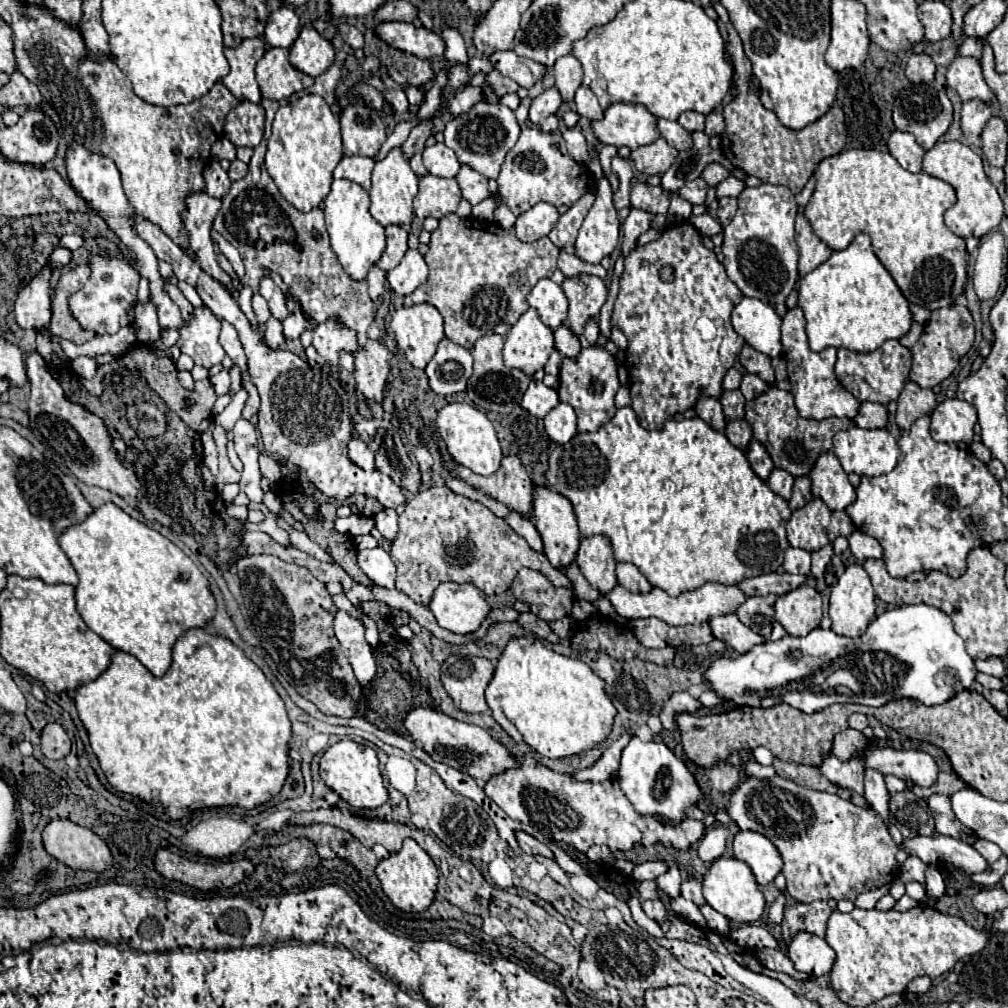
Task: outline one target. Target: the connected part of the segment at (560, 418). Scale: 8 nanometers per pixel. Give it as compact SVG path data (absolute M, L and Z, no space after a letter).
M558 403L546 417L544 417L546 433L556 443L568 443L576 431L576 413L566 403Z

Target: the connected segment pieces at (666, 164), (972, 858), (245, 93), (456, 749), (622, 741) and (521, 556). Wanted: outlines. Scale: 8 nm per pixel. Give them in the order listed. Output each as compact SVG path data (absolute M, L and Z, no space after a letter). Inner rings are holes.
M664 137L656 139L654 143L650 145L644 145L644 147L638 147L632 151L632 163L634 167L650 177L650 175L656 175L656 173L664 173L666 169L670 169L670 165L674 163L678 151L666 143Z
M944 835L906 839L904 849L908 855L922 859L926 865L952 863L954 867L966 871L968 875L982 873L984 869L988 869L986 859L972 845Z
M262 37L246 39L234 49L230 49L230 47L224 49L224 55L230 63L230 73L222 79L222 83L230 89L230 93L238 101L258 103L262 99L260 87L254 77L254 67L258 63L258 59L264 55L264 51L266 51L266 45L264 45Z
M416 707L408 711L402 725L410 733L412 741L420 745L434 761L446 763L452 769L458 769L478 781L488 781L492 775L502 773L516 765L512 753L504 745L494 741L482 727L460 723L432 707Z
M622 733L620 739L614 741L614 745L610 745L592 767L576 771L574 779L594 781L594 783L600 783L600 781L606 781L606 779L616 779L618 765L620 765L620 753L630 739L632 739L632 733Z
M430 487L420 493L416 493L408 503L406 511L400 515L400 529L398 537L392 541L390 557L398 567L398 577L396 577L396 589L406 593L410 599L414 599L420 605L426 605L434 593L434 589L444 583L444 581L454 581L454 583L472 583L476 585L484 595L500 595L506 589L510 589L516 573L522 567L538 569L542 571L554 585L564 585L572 587L570 581L550 565L550 561L544 557L544 553L536 553L530 549L530 545L518 537L510 525L506 525L504 519L496 517L486 509L482 503L470 501L462 495L452 493L448 487ZM460 547L466 547L462 555L458 555Z

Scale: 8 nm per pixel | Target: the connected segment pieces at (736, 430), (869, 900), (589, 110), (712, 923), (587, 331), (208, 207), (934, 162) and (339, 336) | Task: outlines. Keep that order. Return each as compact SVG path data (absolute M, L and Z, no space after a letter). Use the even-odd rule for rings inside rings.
M744 419L742 421L728 421L724 433L732 445L736 445L742 451L748 449L748 443L752 439L752 429Z
M886 883L884 887L880 887L880 889L876 889L876 891L866 891L866 893L862 893L862 895L854 901L854 905L856 905L858 909L874 909L876 903L878 903L878 899L890 893L890 887L892 887L892 883Z
M584 85L576 91L576 97L574 97L574 103L576 103L576 109L578 109L578 115L594 121L594 119L602 119L602 107L598 105L598 97L594 95L592 89L586 89Z
M708 903L706 905L702 905L702 909L700 909L702 913L704 913L704 917L706 917L706 921L708 921L708 927L710 929L714 929L716 933L720 933L720 935L728 935L730 933L730 925L728 925L728 919L724 917L724 915L720 915L718 911L714 911Z
M590 317L590 321L584 325L584 331L582 331L582 335L580 335L580 345L582 345L582 347L588 347L588 345L594 345L594 343L596 343L598 333L600 333L598 321L600 321L598 317Z
M204 191L198 193L188 193L184 201L184 211L182 211L182 223L188 235L188 251L202 269L206 269L208 275L212 275L218 283L228 287L232 279L228 277L226 271L216 261L214 255L214 243L210 239L210 227L212 219L220 209L220 199L208 197Z
M938 141L932 149L926 151L924 155L924 165L922 171L938 177L946 183L950 183L956 191L958 201L946 211L944 221L950 231L954 231L960 237L976 237L980 239L994 227L998 227L1002 215L1004 215L1004 205L998 195L998 189L992 185L992 181L984 173L982 157L976 155L968 145L962 145L958 141Z
M336 315L316 325L312 345L330 365L338 365L342 351L354 355L358 353L358 349L362 349L358 335L346 325L342 325L342 319Z

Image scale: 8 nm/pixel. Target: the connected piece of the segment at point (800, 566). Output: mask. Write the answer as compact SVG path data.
M790 547L790 549L786 551L786 557L784 557L784 569L786 569L788 573L808 575L808 573L810 573L810 553L804 551L804 549Z

